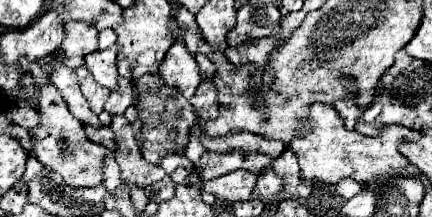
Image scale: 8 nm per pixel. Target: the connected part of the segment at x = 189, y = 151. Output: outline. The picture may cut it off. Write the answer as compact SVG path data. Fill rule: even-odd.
M193 125L189 131L189 143L184 155L186 155L190 161L196 161L196 159L204 153L204 147L202 147L200 141L198 141L198 130L200 130L200 128L197 125Z

